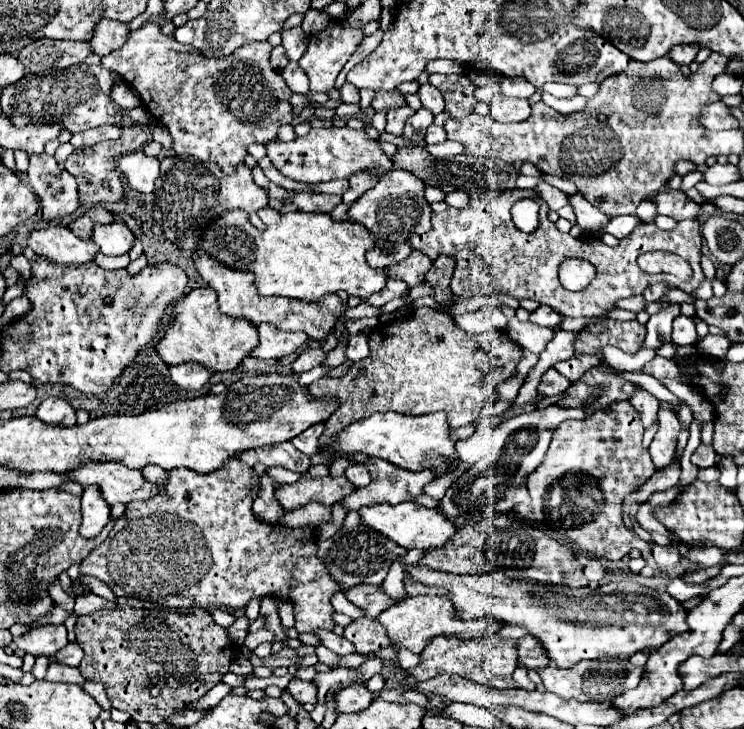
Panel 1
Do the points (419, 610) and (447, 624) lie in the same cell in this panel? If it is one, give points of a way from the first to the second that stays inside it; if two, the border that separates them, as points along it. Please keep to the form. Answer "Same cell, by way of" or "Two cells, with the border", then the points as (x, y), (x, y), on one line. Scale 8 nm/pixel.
Same cell, by way of (432, 615)

